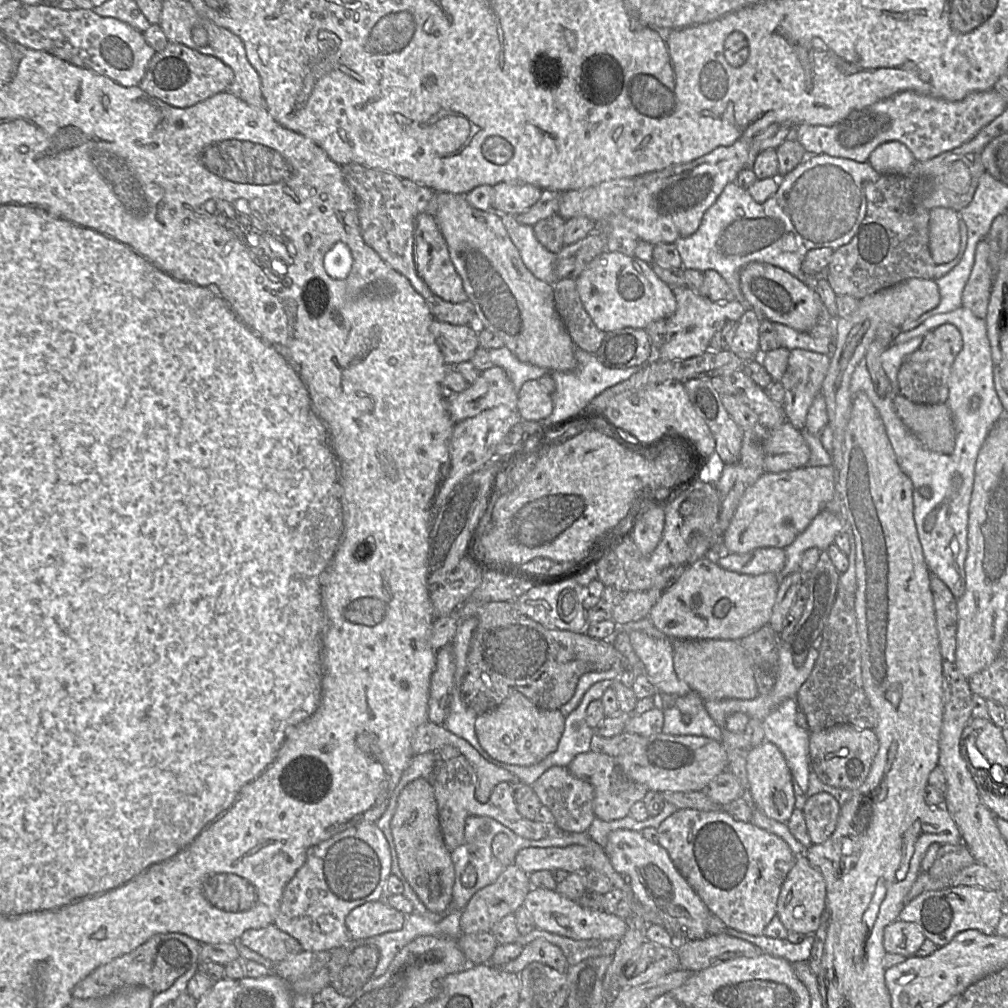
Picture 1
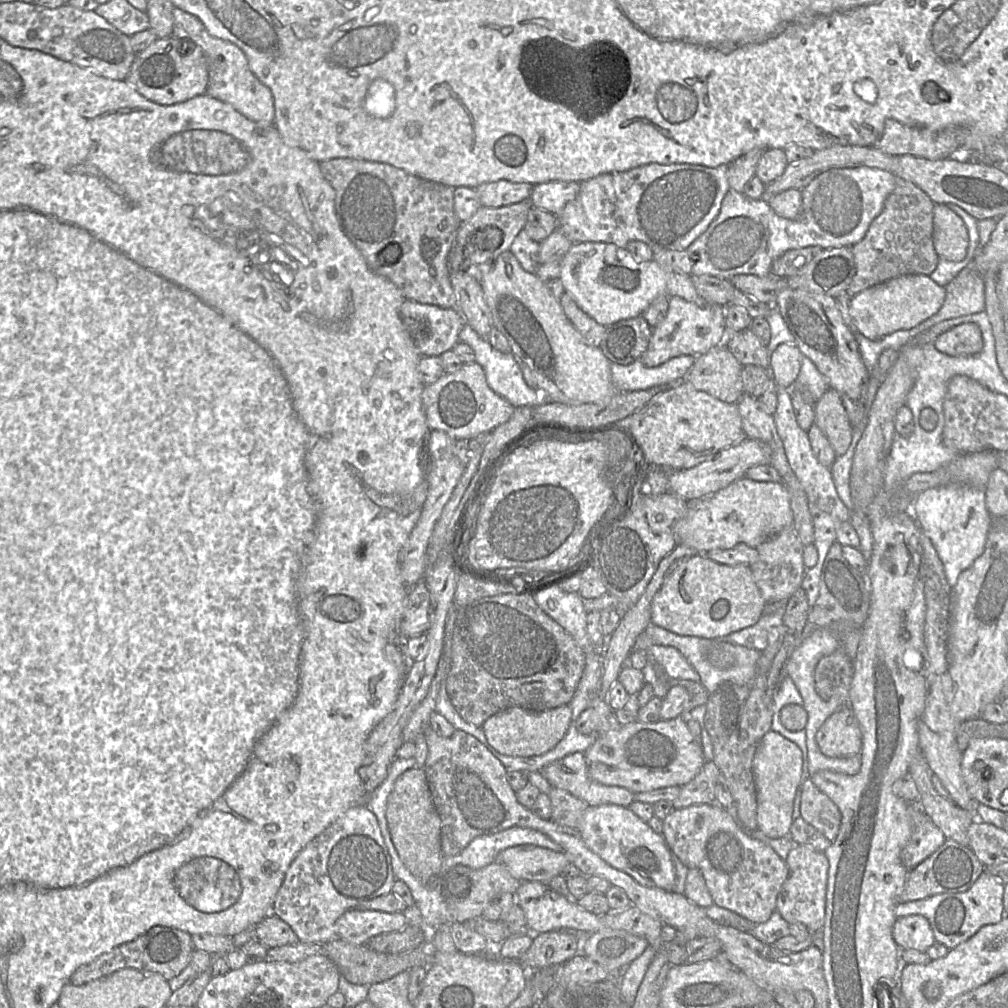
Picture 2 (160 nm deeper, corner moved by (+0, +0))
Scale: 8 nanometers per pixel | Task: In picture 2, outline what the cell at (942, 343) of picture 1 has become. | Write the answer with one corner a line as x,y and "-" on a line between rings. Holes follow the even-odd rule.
963,323
939,335
933,345
948,356
974,355
982,350
983,338
977,324

